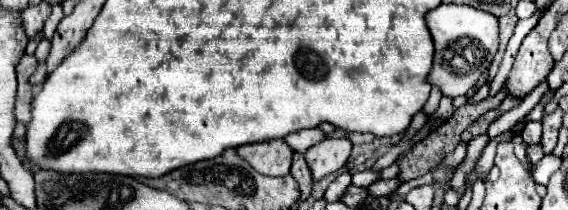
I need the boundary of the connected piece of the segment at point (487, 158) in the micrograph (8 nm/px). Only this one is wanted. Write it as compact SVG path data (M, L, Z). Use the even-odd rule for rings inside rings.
M506 132L495 139L492 139L484 148L483 153L477 162L475 169L481 179L485 179L491 168L494 166L494 158L496 155L497 144L501 141L511 141L512 136L510 132Z

